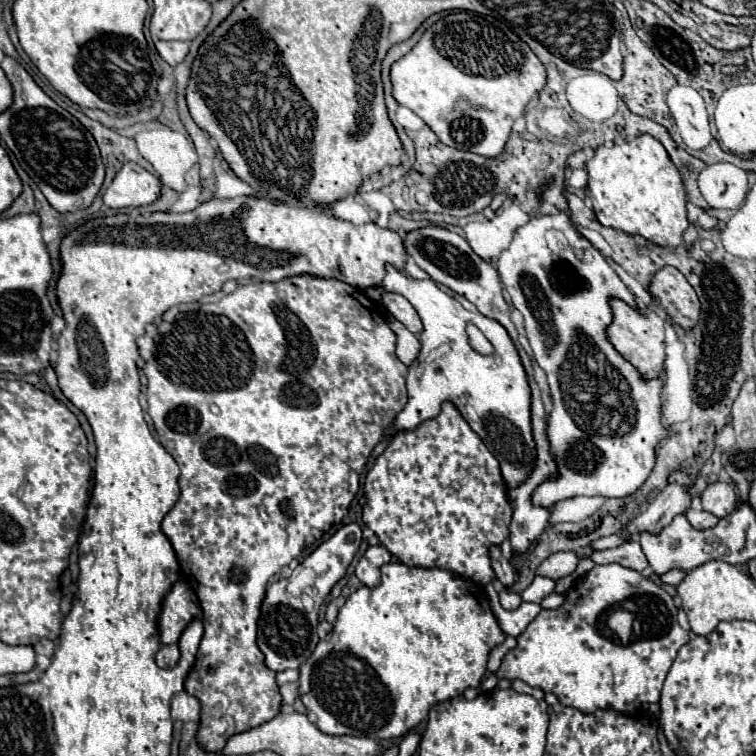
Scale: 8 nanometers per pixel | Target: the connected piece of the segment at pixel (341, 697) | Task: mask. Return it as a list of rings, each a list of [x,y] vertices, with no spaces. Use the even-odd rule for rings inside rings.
[[[391,561],[391,563],[383,565],[381,583],[375,589],[369,589],[369,587],[361,585],[345,601],[345,605],[339,609],[337,623],[331,631],[331,641],[323,641],[323,645],[321,645],[321,653],[325,653],[325,655],[311,657],[311,665],[301,665],[299,667],[299,697],[301,697],[303,705],[307,707],[307,711],[317,715],[315,725],[323,733],[329,733],[329,735],[355,735],[355,737],[369,737],[369,739],[401,739],[407,731],[415,729],[423,719],[427,719],[427,713],[429,713],[431,705],[447,701],[447,699],[457,697],[457,695],[463,695],[463,691],[469,689],[469,687],[479,687],[481,679],[485,675],[485,669],[487,669],[489,653],[503,641],[505,641],[505,633],[499,627],[497,617],[491,611],[489,597],[485,595],[485,589],[479,583],[461,579],[461,577],[457,577],[455,573],[451,573],[446,569],[407,567],[401,561]],[[357,657],[361,661],[365,661],[369,667],[357,667]]]

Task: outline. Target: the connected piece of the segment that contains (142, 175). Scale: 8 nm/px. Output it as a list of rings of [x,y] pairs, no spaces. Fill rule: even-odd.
[[[125,163],[103,193],[103,203],[113,209],[149,205],[159,197],[159,187],[161,181],[155,175],[137,163]]]

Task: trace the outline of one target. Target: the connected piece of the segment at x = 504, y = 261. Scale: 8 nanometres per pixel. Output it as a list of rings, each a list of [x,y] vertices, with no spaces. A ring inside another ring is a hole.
[[[567,213],[533,217],[527,225],[519,227],[509,249],[501,253],[497,271],[513,305],[523,313],[527,339],[531,341],[535,361],[547,373],[553,401],[553,411],[547,415],[547,439],[549,451],[557,463],[557,479],[547,479],[533,491],[533,505],[551,509],[555,503],[579,495],[627,497],[635,493],[655,465],[657,443],[667,437],[667,431],[661,427],[663,379],[641,379],[637,369],[625,361],[605,337],[605,327],[613,319],[607,301],[619,297],[635,307],[635,297],[599,251],[579,237]]]

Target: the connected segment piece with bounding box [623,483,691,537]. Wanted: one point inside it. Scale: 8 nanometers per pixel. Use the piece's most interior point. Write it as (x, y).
(674, 499)

